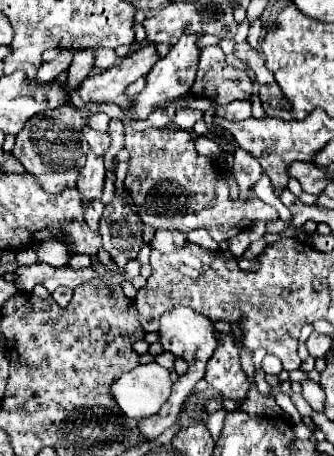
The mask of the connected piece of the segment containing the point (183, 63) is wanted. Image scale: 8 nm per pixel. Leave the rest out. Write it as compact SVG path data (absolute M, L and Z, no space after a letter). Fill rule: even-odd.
M185 34L185 36L181 36L179 42L169 50L169 54L155 64L155 68L147 76L145 90L135 96L135 106L129 108L129 110L133 110L133 118L147 118L163 102L177 100L179 96L189 94L189 90L195 82L195 74L197 74L197 64L199 64L199 54L201 54L201 46L197 46L197 40L201 36L203 34Z

